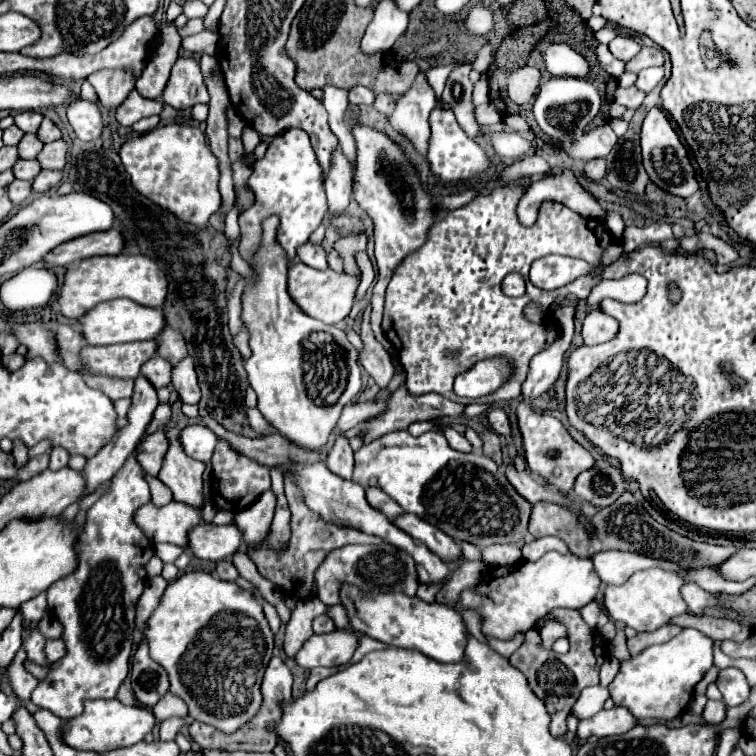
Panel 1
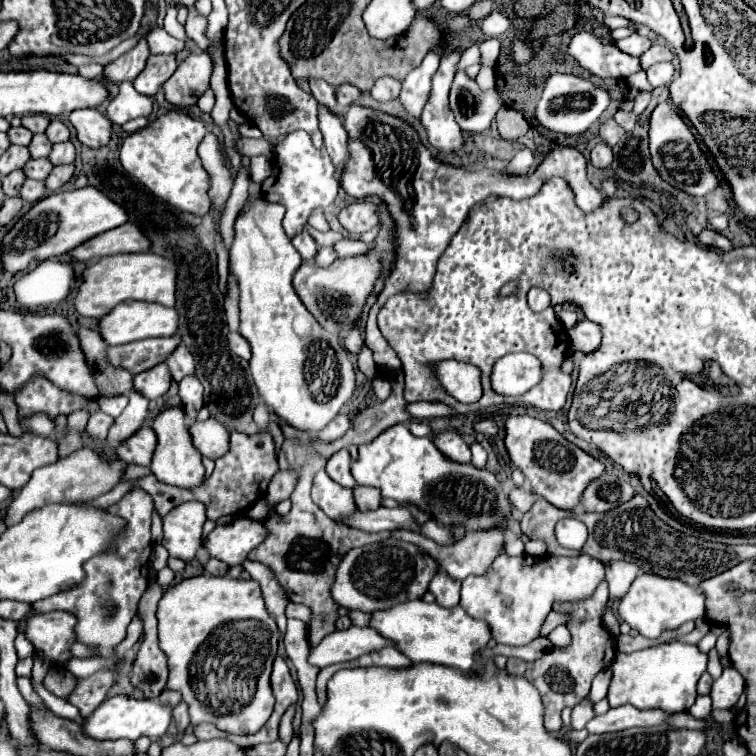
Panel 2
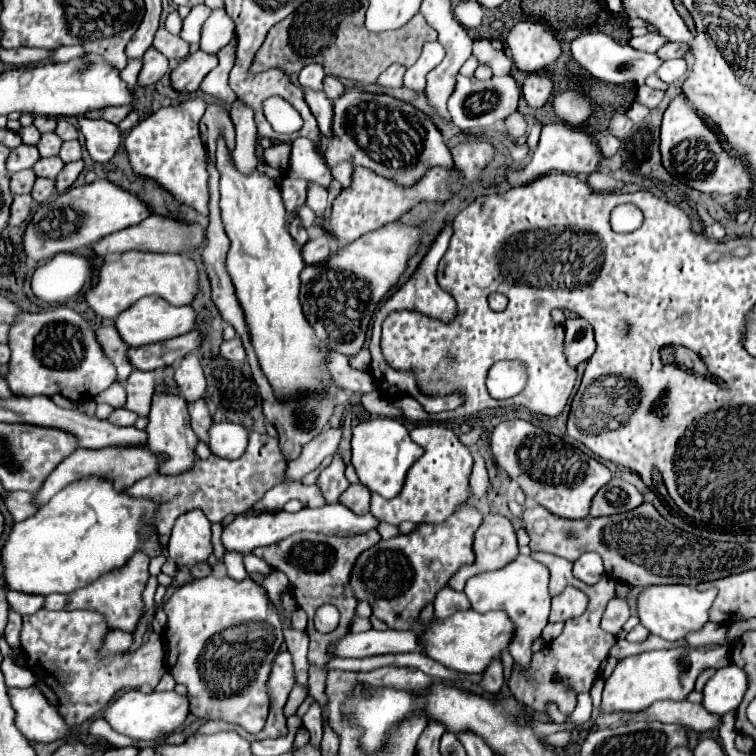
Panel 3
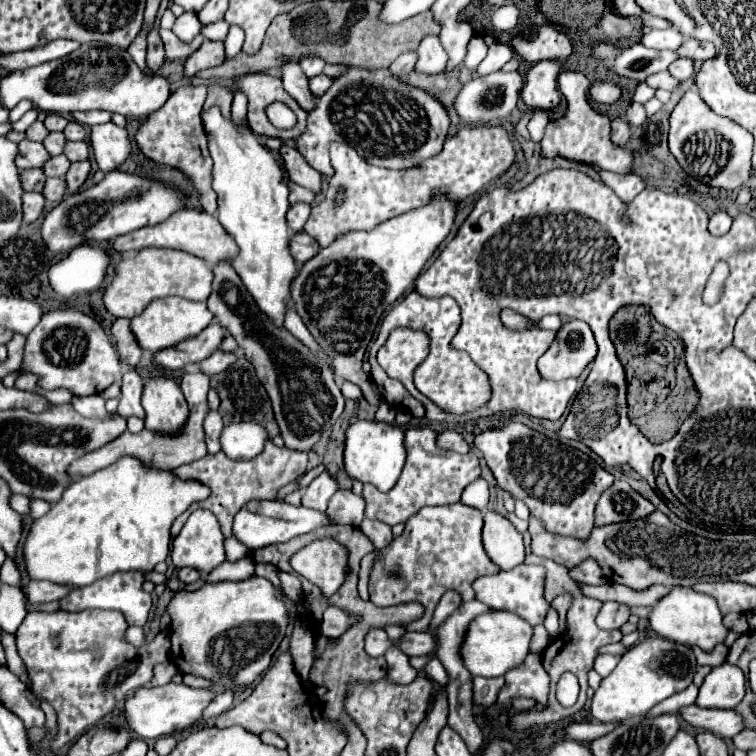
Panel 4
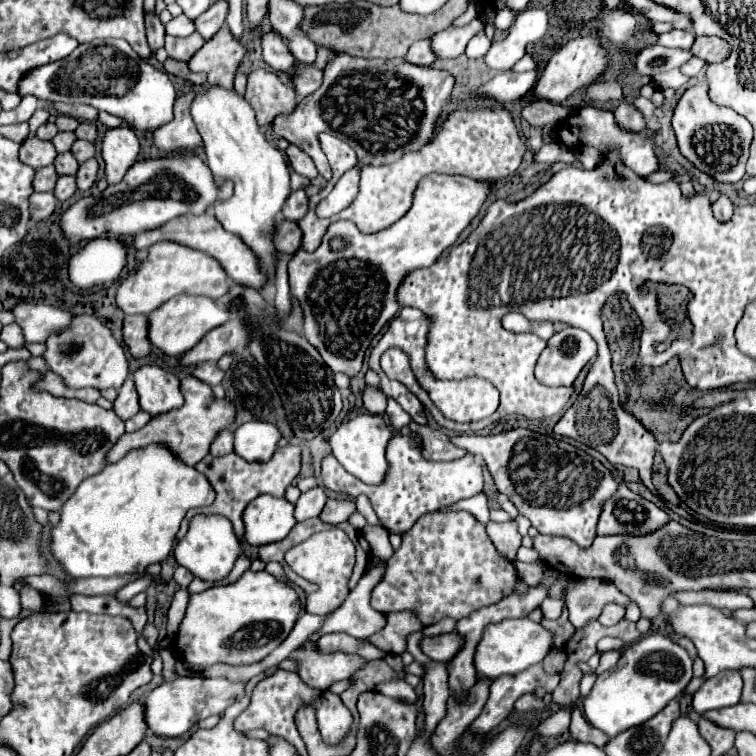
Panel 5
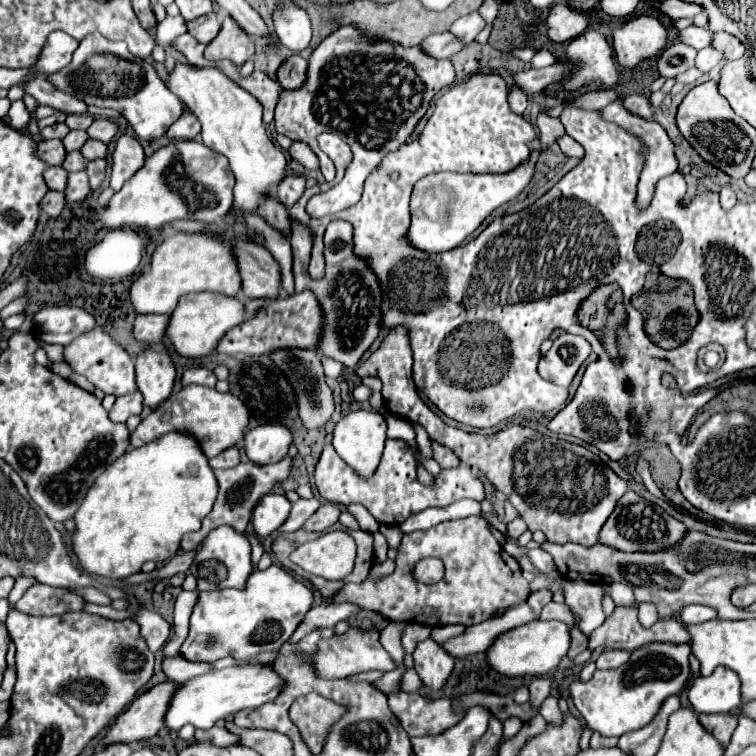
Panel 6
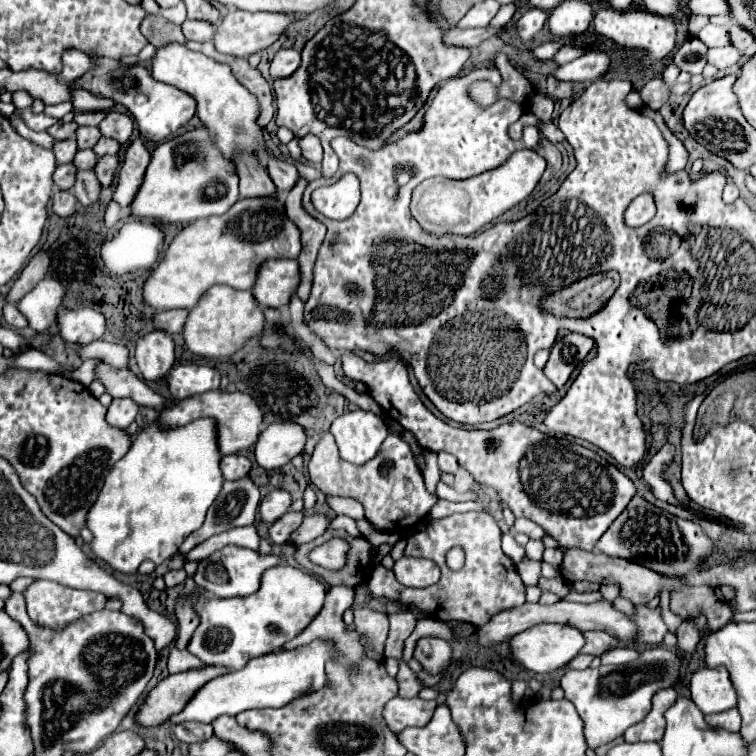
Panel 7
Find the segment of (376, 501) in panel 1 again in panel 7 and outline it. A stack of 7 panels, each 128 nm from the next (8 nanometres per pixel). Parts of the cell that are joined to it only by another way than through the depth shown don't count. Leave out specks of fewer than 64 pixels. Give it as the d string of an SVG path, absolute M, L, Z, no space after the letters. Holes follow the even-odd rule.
M322 512L308 514L308 516L304 518L304 522L300 524L300 528L290 536L288 544L294 544L294 546L306 544L306 542L310 542L310 540L322 536L328 526L330 526L330 518L328 518L326 514L322 514Z

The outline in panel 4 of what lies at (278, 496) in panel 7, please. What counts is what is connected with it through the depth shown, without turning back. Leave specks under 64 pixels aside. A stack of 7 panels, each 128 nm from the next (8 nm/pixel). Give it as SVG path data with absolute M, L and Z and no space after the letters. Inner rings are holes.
M254 500L252 504L246 504L236 516L232 524L232 534L238 542L242 542L248 550L264 548L278 542L288 542L294 536L308 534L320 526L332 526L332 518L326 516L326 512L316 512L304 506L292 506L280 500Z

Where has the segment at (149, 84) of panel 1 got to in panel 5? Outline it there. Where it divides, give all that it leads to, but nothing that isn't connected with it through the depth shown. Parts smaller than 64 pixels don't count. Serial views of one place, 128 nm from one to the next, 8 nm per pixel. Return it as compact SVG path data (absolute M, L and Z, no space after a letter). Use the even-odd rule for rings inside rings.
M156 14L146 16L146 34L148 34L148 44L152 48L152 54L156 54L158 48L164 46L164 36L166 36L166 30Z

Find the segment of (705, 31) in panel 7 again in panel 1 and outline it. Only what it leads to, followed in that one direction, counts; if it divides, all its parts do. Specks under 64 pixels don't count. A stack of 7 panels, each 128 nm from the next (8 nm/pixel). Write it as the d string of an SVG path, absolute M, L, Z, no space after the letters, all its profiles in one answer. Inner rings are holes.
M616 36L610 44L608 44L610 52L614 56L618 56L618 60L628 62L630 58L634 58L638 54L638 50L642 48L634 38L624 38L624 36Z

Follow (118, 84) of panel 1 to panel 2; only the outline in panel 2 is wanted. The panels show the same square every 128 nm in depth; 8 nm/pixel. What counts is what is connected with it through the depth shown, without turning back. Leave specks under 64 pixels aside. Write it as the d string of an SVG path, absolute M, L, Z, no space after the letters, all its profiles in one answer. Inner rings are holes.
M142 38L132 50L128 50L126 54L122 54L120 58L116 58L112 64L104 66L104 80L112 82L112 84L122 84L122 82L134 82L136 76L142 72L146 60L148 60L150 52L148 52L148 44Z

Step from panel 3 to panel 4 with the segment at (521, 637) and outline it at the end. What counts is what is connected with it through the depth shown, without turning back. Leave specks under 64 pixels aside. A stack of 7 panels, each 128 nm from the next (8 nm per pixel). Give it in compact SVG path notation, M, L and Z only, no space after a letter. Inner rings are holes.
M520 564L508 572L496 572L488 576L478 576L472 584L476 592L476 600L482 604L496 608L496 610L508 610L524 618L530 626L538 626L544 622L548 614L548 602L544 598L544 566L534 566L534 564ZM528 654L522 664L512 668L508 674L504 674L506 684L500 690L500 696L496 700L498 706L510 708L512 698L526 696L534 698L544 708L548 705L548 674L544 674L544 668L540 664L538 654Z

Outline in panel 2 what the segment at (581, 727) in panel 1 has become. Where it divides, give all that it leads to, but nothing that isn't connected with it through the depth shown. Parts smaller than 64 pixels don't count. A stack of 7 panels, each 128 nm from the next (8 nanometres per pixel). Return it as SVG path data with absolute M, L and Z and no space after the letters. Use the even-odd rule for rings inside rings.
M618 706L610 708L606 714L592 718L586 724L586 730L590 734L606 734L606 732L620 732L628 728L644 728L644 726L656 726L664 724L668 718L666 712L660 710L638 710L632 706Z

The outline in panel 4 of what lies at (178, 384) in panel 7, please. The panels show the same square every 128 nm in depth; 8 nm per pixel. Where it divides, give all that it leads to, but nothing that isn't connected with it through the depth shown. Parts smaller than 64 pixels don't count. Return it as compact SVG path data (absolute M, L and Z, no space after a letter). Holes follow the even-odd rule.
M216 350L216 352L210 354L206 360L200 362L200 370L202 370L204 374L216 374L216 372L222 372L224 368L228 368L232 362L236 362L236 352Z

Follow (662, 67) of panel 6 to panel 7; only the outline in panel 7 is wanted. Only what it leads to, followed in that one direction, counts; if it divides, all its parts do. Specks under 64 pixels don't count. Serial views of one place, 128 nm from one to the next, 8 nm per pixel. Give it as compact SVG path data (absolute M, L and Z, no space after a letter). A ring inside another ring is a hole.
M698 38L686 40L672 56L672 64L678 66L682 72L688 74L700 74L706 66L706 44L702 44Z

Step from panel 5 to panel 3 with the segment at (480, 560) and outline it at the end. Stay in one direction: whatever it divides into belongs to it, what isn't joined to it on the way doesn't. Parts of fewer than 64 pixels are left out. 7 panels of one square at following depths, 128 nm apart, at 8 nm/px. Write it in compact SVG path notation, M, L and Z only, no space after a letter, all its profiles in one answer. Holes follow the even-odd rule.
M464 502L444 524L420 524L416 532L412 534L400 534L390 540L380 540L376 546L362 552L362 556L354 564L354 572L350 578L352 594L358 602L366 600L372 608L372 614L376 614L380 620L388 624L388 628L394 630L408 630L412 626L412 620L420 614L420 610L434 600L436 592L446 586L450 576L460 568L460 564L472 564L472 536L476 528L480 526L482 514L468 502Z

